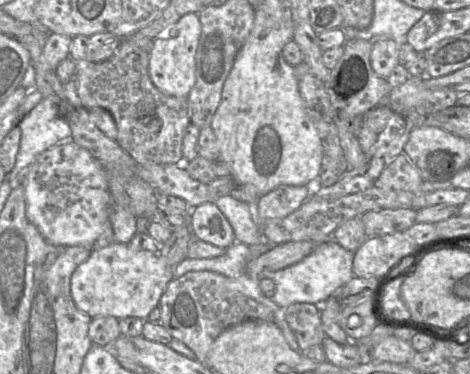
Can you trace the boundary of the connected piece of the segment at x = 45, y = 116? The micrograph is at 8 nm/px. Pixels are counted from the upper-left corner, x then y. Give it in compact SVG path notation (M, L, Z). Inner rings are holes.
M46 97L19 121L18 127L21 131L20 146L15 165L7 174L7 181L12 185L12 188L15 182L22 179L26 167L29 166L39 154L71 138L71 129L64 117L60 115L60 101L50 101Z

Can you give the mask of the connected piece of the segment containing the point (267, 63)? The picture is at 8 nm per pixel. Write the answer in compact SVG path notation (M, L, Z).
M288 3L283 8L268 8L267 6L256 7L253 28L246 42L236 55L234 64L223 86L220 105L210 124L219 143L220 154L218 161L225 163L230 168L232 178L236 183L254 185L259 191L260 196L281 185L315 187L323 165L324 154L318 130L308 115L308 111L299 91L298 80L294 72L294 67L286 62L282 54L283 47L293 38L294 22Z

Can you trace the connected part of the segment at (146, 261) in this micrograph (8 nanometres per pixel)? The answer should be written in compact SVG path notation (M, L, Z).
M117 242L92 250L89 258L76 268L71 277L71 295L76 306L91 319L111 316L118 320L127 317L147 320L152 310L159 305L167 284L174 278L174 268L159 253L160 250L157 253L135 250L128 243Z

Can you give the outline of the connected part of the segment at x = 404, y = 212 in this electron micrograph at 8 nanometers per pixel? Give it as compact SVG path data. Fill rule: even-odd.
M412 208L381 209L361 216L367 237L405 232L416 222L417 210Z

